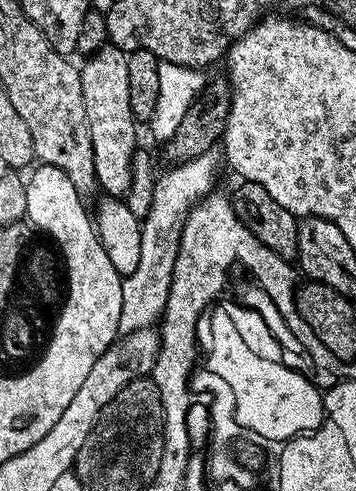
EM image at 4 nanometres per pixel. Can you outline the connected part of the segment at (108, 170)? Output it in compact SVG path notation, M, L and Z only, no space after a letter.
M107 43L99 48L92 56L87 57L79 65L80 81L82 82L82 102L86 106L86 118L90 130L90 142L94 146L94 170L99 191L108 198L124 198L130 190L132 182L132 159L138 147L136 141L136 128L138 122L134 114L130 114L130 86L126 66L128 53L120 48L115 48L112 43Z

